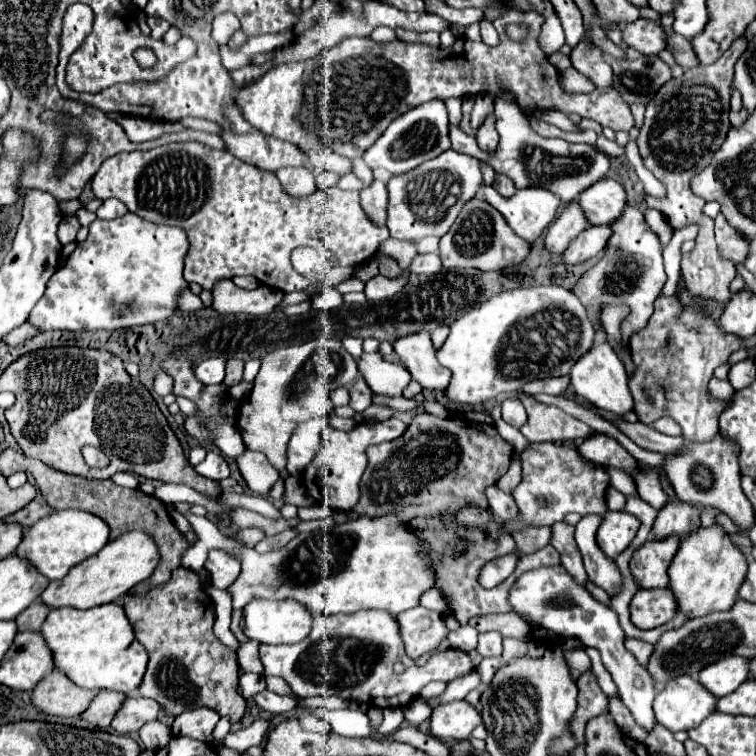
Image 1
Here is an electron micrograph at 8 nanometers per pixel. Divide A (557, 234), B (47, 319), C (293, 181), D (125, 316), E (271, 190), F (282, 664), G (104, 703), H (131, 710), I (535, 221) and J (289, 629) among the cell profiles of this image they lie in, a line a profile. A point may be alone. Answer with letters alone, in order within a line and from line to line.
A
B D
C
E
F
G
H
I
J

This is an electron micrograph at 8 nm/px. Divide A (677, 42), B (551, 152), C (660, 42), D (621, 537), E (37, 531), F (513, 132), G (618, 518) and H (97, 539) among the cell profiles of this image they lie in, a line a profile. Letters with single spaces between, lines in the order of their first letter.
A
B F
C
D G
E H

